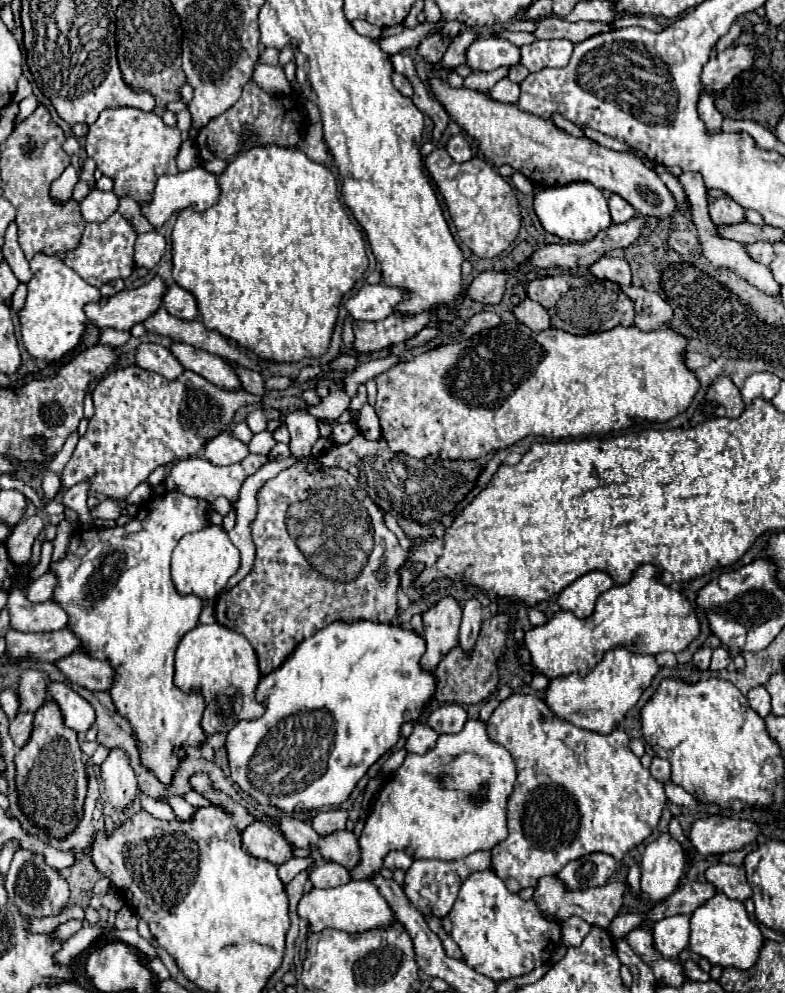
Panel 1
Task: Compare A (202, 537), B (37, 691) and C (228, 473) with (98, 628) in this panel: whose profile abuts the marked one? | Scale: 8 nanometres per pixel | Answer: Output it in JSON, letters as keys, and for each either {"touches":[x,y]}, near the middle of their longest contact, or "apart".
{"A":{"touches":[170,565]},"B":"apart","C":{"touches":[189,495]}}

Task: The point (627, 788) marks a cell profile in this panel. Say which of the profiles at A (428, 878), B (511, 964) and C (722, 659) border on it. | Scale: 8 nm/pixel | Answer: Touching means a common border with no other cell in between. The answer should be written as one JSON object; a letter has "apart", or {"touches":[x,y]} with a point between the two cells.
{"A":{"touches":[490,859]},"B":{"touches":[503,882]},"C":"apart"}

